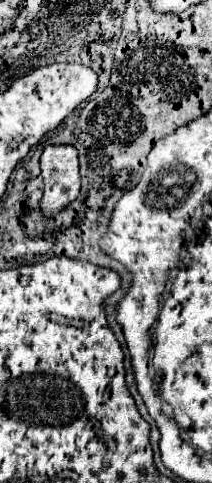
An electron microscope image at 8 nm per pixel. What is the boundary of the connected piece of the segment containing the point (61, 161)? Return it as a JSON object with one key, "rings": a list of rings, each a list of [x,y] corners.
{"rings":[[[49,145],[41,153],[41,171],[45,179],[41,213],[51,217],[67,209],[79,195],[81,175],[77,149],[71,145]]]}

